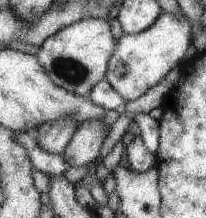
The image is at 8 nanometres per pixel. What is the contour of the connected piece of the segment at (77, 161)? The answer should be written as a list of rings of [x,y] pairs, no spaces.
[[[101,120],[84,122],[72,134],[66,149],[63,149],[63,158],[70,167],[87,167],[98,158],[106,135],[108,131]]]

